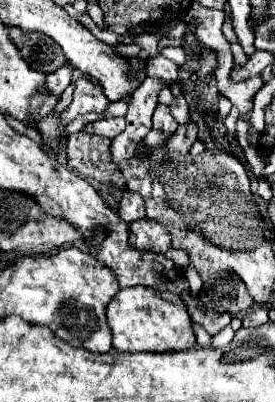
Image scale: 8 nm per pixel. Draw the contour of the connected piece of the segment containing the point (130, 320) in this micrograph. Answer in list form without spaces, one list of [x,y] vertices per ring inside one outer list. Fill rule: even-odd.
[[[148,286],[120,290],[108,304],[108,324],[112,328],[112,346],[118,352],[172,352],[196,346],[192,320],[180,296],[158,292]]]

